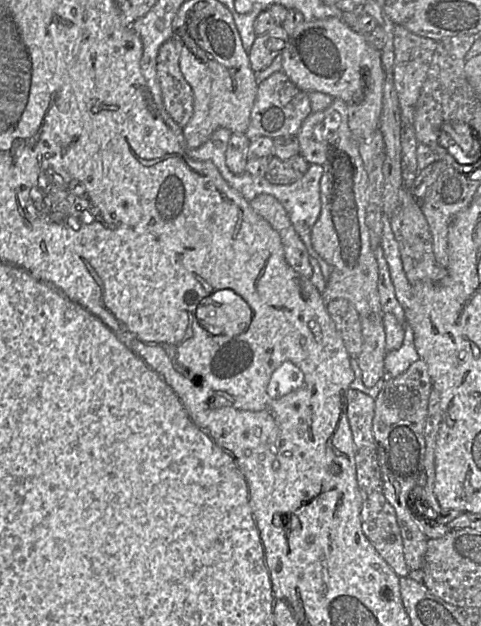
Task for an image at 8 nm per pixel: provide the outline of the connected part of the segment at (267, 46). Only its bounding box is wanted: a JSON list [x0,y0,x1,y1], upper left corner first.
[248,25,290,73]

